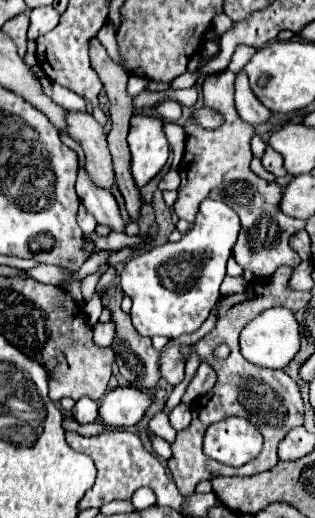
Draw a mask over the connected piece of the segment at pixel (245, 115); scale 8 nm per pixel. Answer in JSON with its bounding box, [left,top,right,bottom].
[235,72,271,126]

